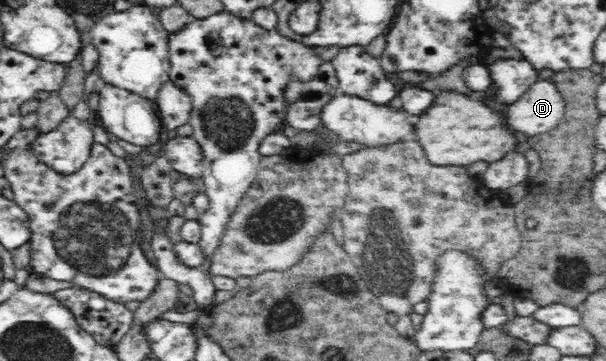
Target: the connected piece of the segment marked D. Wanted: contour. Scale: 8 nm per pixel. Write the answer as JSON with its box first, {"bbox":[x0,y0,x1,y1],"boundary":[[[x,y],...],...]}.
{"bbox":[509,81,567,136],"boundary":[[[537,81],[520,99],[511,105],[509,121],[524,136],[549,132],[567,115],[563,93],[554,83]]]}

